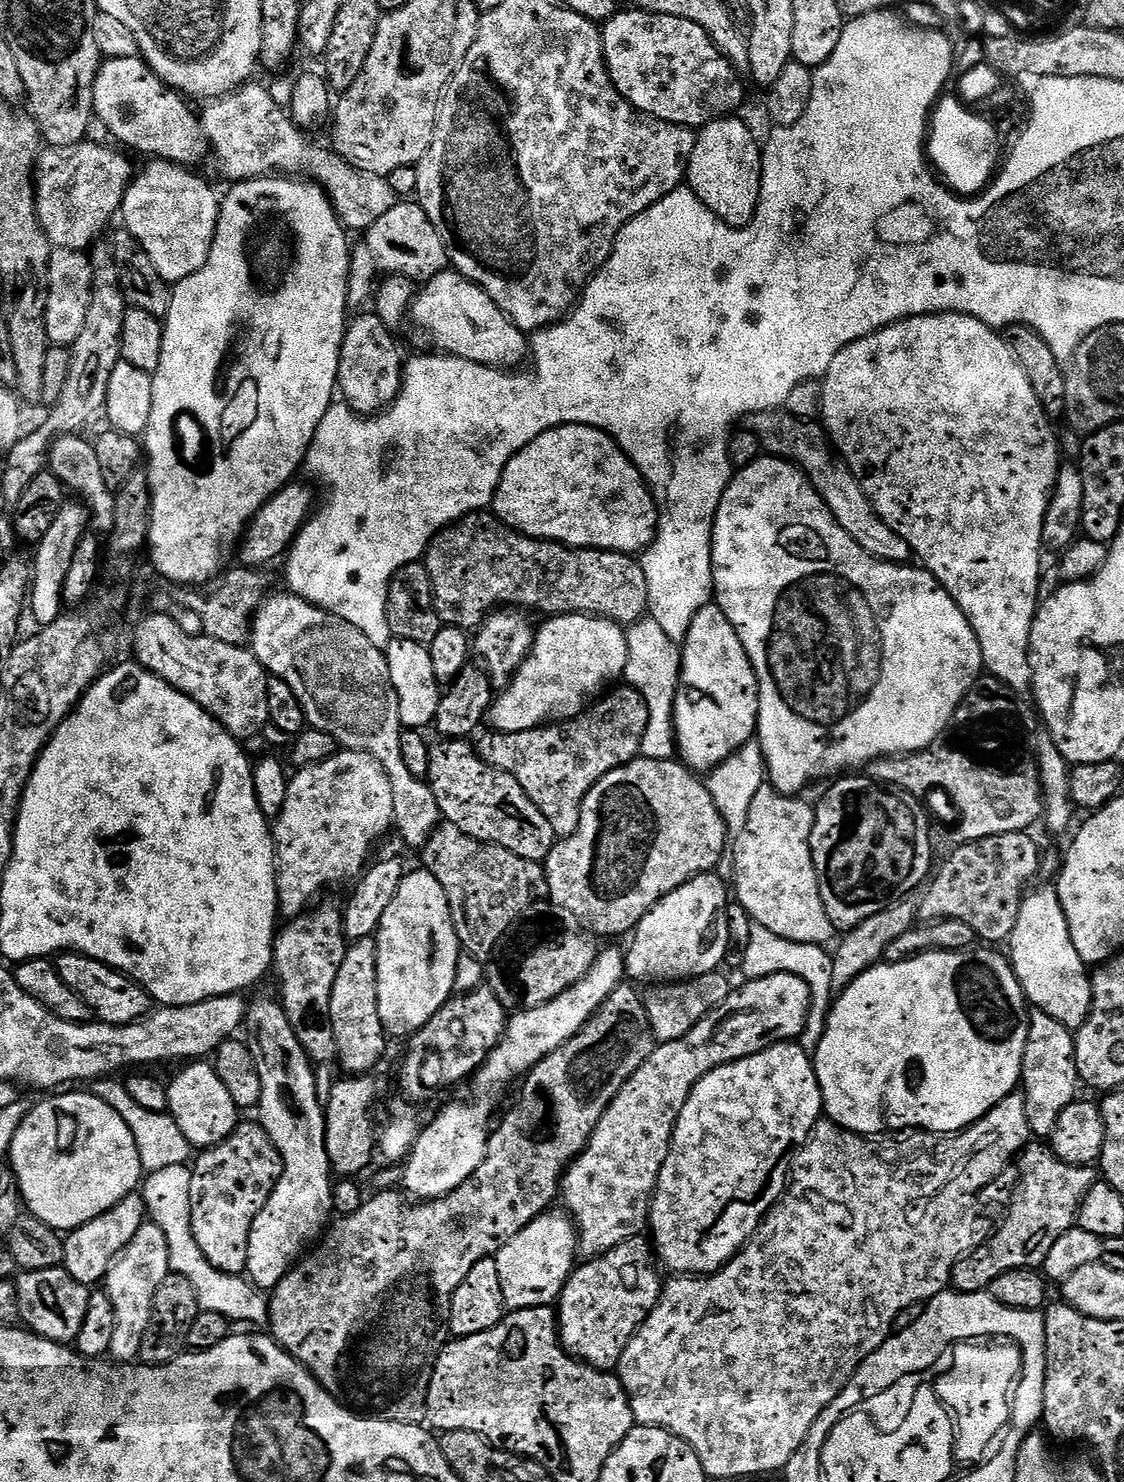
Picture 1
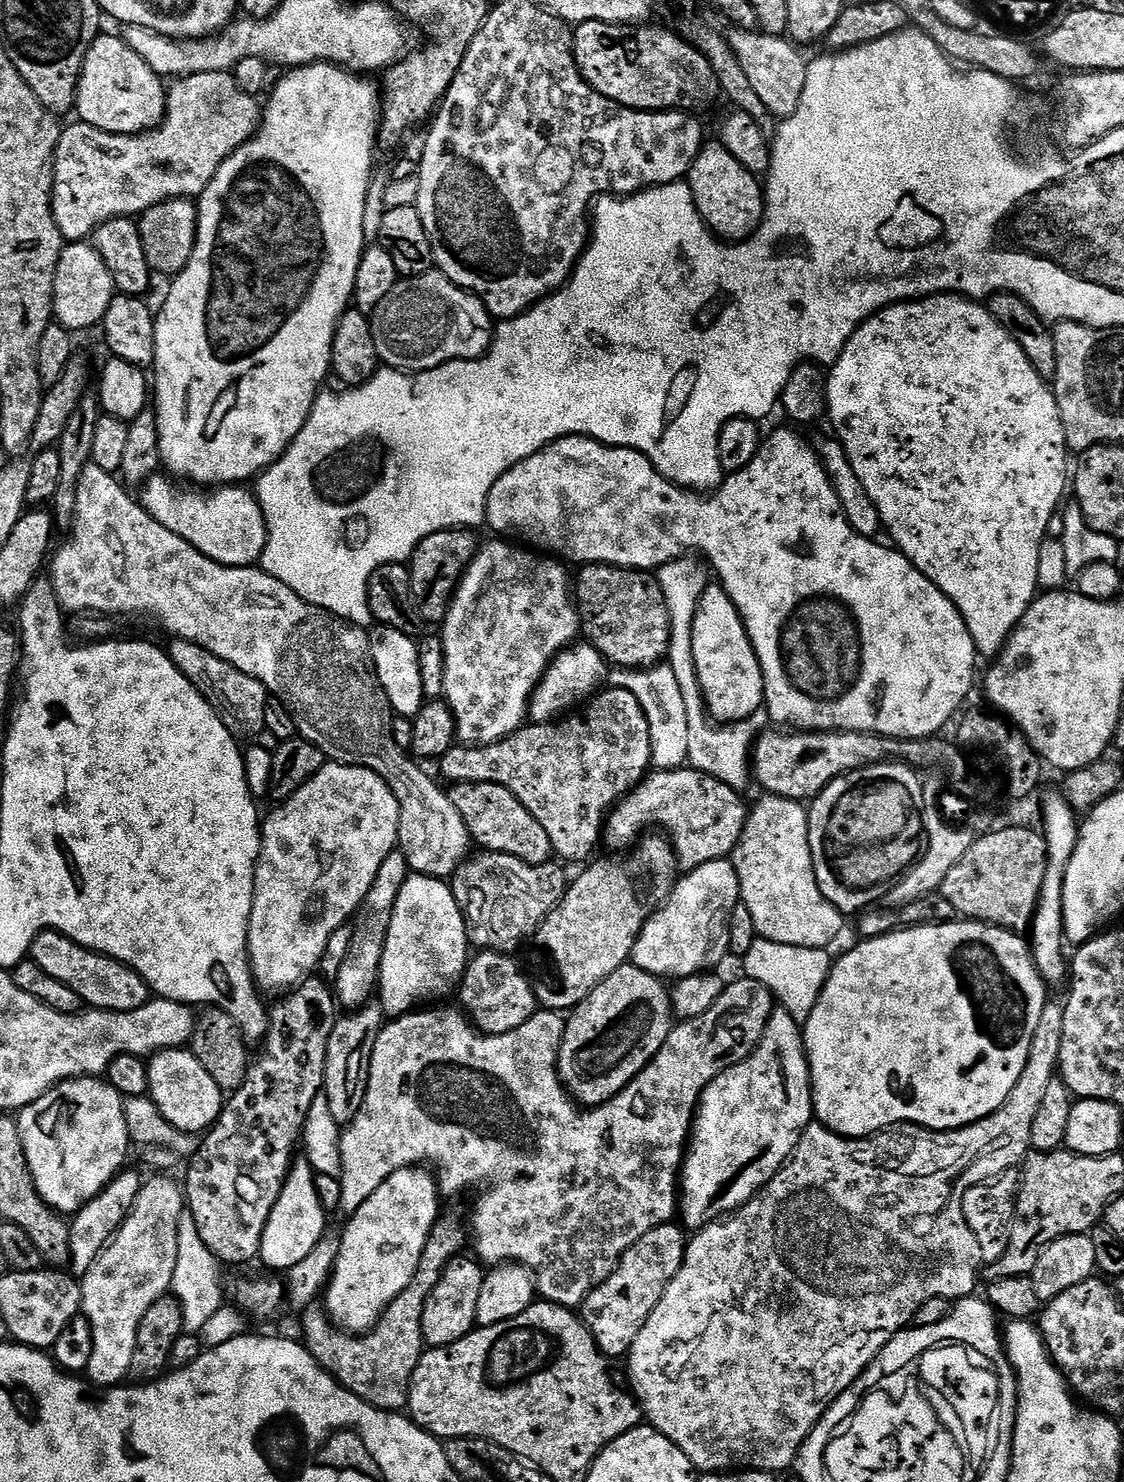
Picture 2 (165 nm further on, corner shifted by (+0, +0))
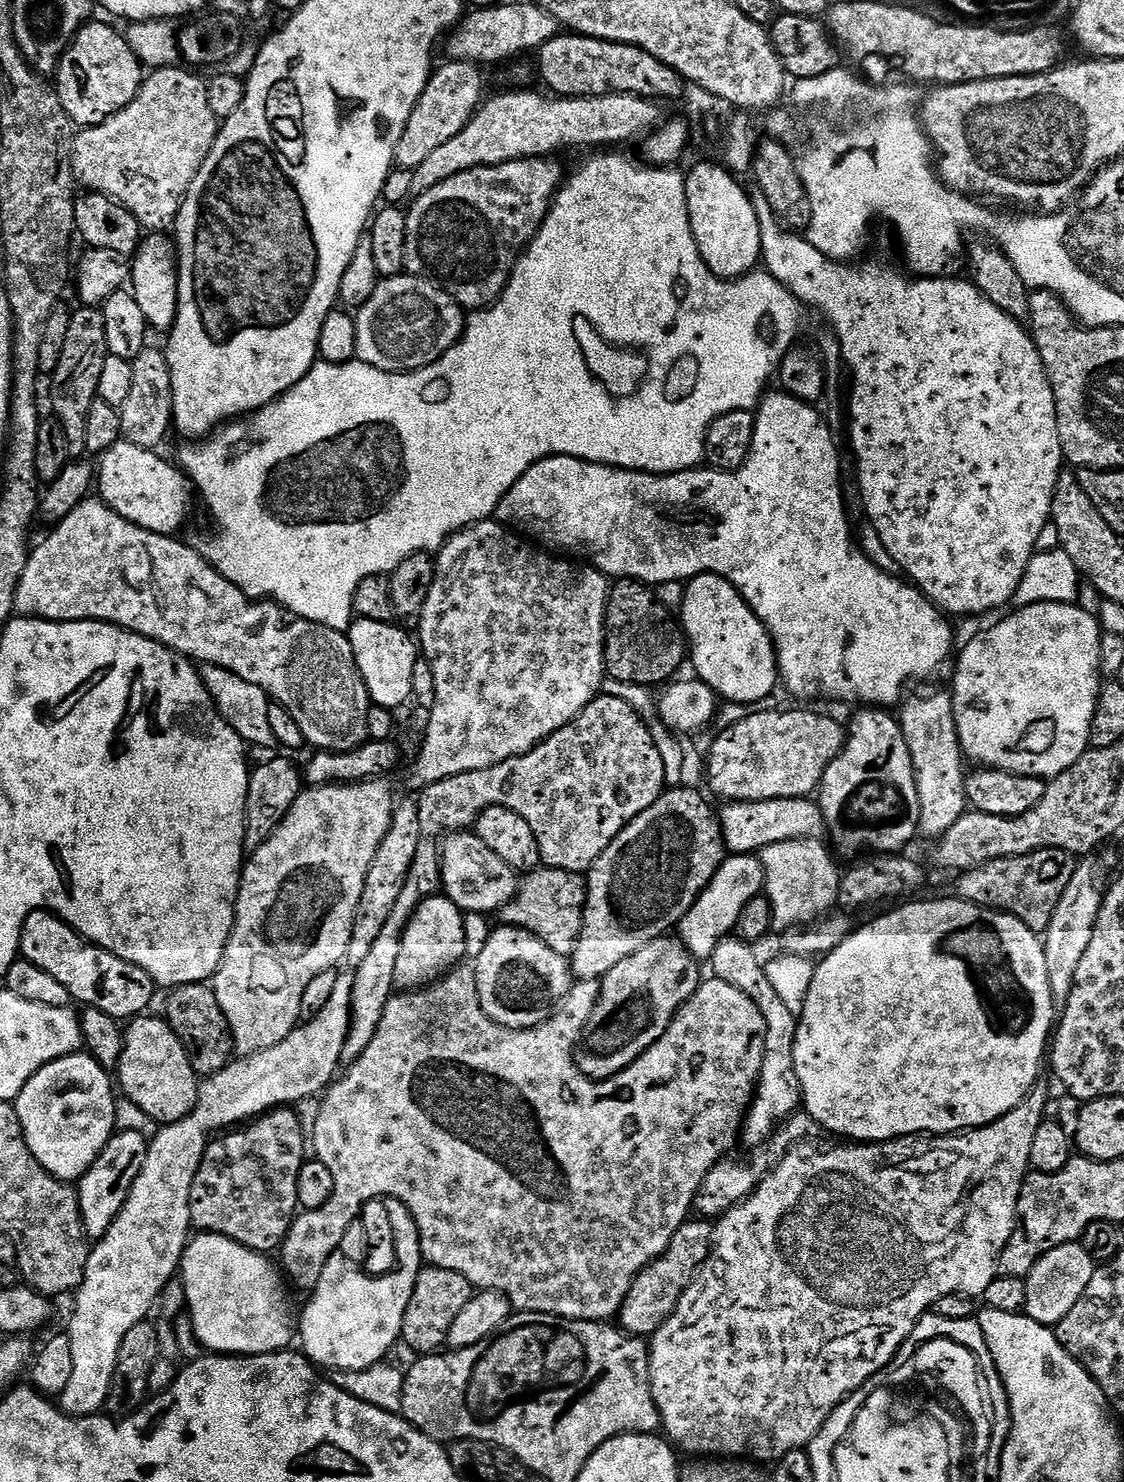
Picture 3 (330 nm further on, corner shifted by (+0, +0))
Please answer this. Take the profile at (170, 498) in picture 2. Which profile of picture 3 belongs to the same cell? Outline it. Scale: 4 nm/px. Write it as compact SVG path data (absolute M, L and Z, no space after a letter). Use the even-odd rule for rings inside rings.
M121 438L99 457L98 496L119 516L134 522L134 526L142 526L142 530L150 530L154 534L175 537L179 533L176 531L188 520L194 488L183 471L173 461L172 465L170 461L163 460L160 454Z

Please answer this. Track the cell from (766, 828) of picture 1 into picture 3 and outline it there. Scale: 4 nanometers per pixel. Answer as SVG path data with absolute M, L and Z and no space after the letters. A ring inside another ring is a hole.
M819 839L787 840L760 849L758 855L764 867L763 895L772 907L773 929L791 930L815 924L837 907L842 872L832 861L829 845L820 843Z

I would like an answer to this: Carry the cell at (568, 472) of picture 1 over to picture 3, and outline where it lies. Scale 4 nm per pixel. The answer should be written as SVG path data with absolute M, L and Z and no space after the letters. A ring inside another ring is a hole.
M783 390L775 391L769 391L755 409L754 442L746 462L738 470L717 472L715 468L697 466L687 472L653 474L611 468L573 456L547 456L537 464L532 464L530 470L526 470L526 474L522 474L522 478L514 482L511 490L498 502L495 519L553 554L577 552L580 555L577 557L583 558L609 578L638 580L641 584L649 586L672 586L677 582L687 582L693 576L721 576L736 587L738 594L750 606L750 610L754 610L754 614L770 634L772 645L776 647L778 676L783 687L784 684L788 687L790 695L797 696L800 700L825 696L828 700L845 700L848 704L860 703L860 706L875 706L880 710L891 709L891 704L901 703L905 695L904 683L907 680L924 680L927 676L936 676L940 667L947 662L948 655L950 660L953 655L952 628L943 620L945 617L941 609L933 604L919 587L905 582L899 575L883 572L854 543L854 530L848 526L848 514L844 510L844 492L840 489L840 452L836 449L836 440L832 437L827 422L812 409L815 407L809 401L789 396Z

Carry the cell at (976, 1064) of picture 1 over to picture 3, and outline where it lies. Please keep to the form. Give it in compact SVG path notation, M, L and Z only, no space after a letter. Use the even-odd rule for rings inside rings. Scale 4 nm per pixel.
M953 898L953 900L920 900L917 904L904 902L893 912L888 912L885 916L880 916L877 920L869 922L865 928L857 927L833 952L829 952L815 965L816 973L813 982L810 983L809 994L806 995L805 1008L798 1017L796 1025L796 1037L794 1038L794 1070L798 1074L800 1083L800 1095L802 1097L803 1111L807 1112L821 1129L824 1128L836 1138L847 1138L852 1142L883 1142L886 1140L896 1140L899 1136L918 1136L921 1134L963 1134L974 1128L986 1128L993 1124L998 1118L1010 1114L1026 1099L1028 1093L1037 1087L1040 1076L1040 1063L1045 1063L1046 1053L1050 1048L1050 1037L1054 1032L1054 1021L1058 1016L1058 1006L1052 1000L1050 994L1050 978L1046 978L1046 954L1041 937L1035 932L1031 932L1018 918L1008 916L1005 912L994 912L991 908L979 908L977 904L968 904L965 900Z

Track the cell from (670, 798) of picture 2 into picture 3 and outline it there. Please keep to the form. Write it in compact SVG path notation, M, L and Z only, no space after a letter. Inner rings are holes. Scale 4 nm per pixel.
M778 798L742 802L733 800L719 809L720 829L724 831L724 846L732 854L756 854L774 842L787 840L815 840L825 831L824 815L815 799ZM820 832L820 833L819 833Z

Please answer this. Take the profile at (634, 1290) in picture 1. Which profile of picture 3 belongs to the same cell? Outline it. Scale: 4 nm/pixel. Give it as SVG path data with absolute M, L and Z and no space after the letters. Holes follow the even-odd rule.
M689 1219L674 1234L668 1249L641 1270L636 1281L630 1286L618 1313L618 1324L623 1331L630 1336L641 1338L655 1336L656 1331L672 1317L682 1294L691 1286L700 1269L708 1261L713 1231L713 1225L707 1219Z

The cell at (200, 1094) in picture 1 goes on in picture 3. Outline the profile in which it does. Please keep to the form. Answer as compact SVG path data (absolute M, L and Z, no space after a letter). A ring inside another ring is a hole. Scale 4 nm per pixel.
M152 1014L133 1019L127 1025L118 1075L119 1091L124 1091L129 1102L141 1108L150 1119L160 1120L161 1125L172 1124L191 1114L200 1097L200 1084L188 1051L168 1025L167 1019L155 1020Z

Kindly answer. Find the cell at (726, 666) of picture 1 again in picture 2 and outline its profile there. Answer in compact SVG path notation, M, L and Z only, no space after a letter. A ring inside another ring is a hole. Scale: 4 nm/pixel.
M709 583L708 589L704 591L698 602L698 610L694 614L692 645L694 646L694 662L700 683L700 693L704 696L704 703L713 721L720 724L747 722L759 708L764 707L764 675L760 669L756 651L750 642L747 630L744 629L744 623L734 602L719 583Z

